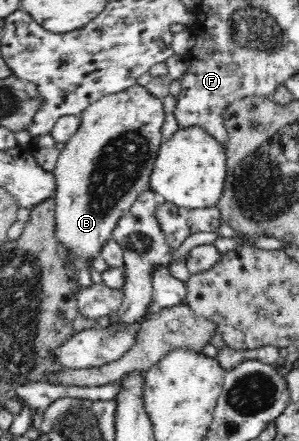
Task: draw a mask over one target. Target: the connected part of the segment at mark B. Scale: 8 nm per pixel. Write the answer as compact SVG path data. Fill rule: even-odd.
M137 83L116 94L101 96L80 113L77 131L65 142L56 166L52 169L57 182L55 191L55 222L57 238L62 247L68 247L74 261L86 260L91 263L101 247L111 240L111 232L117 220L133 205L137 197L150 189L150 175L161 143L165 140L161 125L165 121L162 98L153 95L145 86Z

